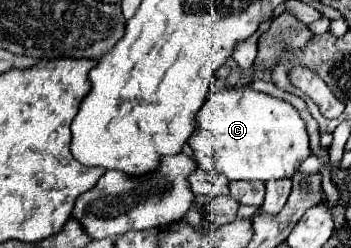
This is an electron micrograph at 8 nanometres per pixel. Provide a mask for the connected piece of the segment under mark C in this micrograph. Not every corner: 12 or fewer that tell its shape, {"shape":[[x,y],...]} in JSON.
{"shape":[[247,87],[213,93],[188,141],[229,181],[291,177],[305,121]]}

